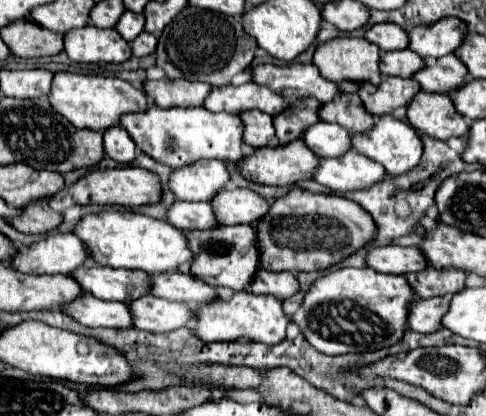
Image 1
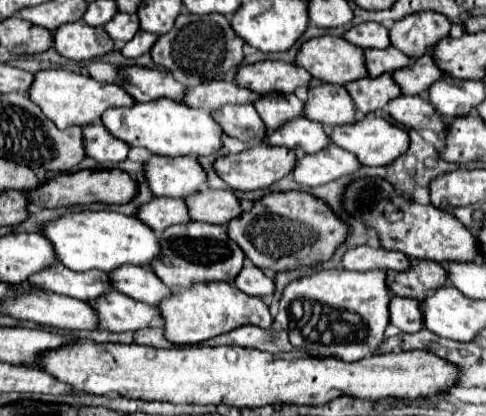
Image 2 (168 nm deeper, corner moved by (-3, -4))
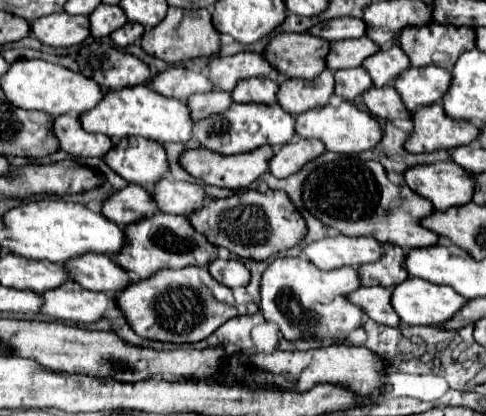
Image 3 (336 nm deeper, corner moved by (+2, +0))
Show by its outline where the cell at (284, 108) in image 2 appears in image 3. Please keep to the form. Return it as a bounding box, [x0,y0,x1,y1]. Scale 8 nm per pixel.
[232,78,278,106]

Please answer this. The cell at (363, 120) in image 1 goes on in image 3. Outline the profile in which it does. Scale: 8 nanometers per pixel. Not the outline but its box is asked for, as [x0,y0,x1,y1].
[278,70,334,116]

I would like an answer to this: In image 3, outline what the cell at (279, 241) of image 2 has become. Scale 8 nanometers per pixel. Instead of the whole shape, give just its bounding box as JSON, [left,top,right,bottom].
[190,190,308,262]

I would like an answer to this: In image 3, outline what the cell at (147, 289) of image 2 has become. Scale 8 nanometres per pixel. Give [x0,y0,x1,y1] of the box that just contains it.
[66,256,134,294]

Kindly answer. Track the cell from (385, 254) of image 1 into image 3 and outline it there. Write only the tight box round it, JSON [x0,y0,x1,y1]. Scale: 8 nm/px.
[304,236,384,270]

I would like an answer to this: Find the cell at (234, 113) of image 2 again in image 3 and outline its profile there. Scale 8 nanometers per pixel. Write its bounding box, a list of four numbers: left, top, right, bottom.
[186,90,232,122]

